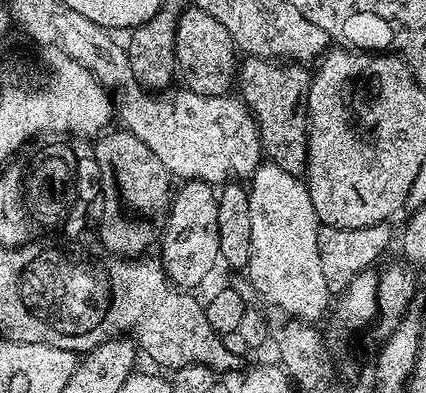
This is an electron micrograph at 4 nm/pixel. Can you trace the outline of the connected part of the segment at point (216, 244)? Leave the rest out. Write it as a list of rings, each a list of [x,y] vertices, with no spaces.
[[[188,180],[185,181],[173,193],[170,202],[170,212],[167,215],[166,228],[162,232],[160,241],[160,259],[162,269],[166,272],[166,278],[171,284],[183,289],[197,289],[197,284],[213,270],[214,267],[219,267],[220,257],[220,238],[218,237],[218,197],[216,195],[215,185],[208,184],[204,180]]]

